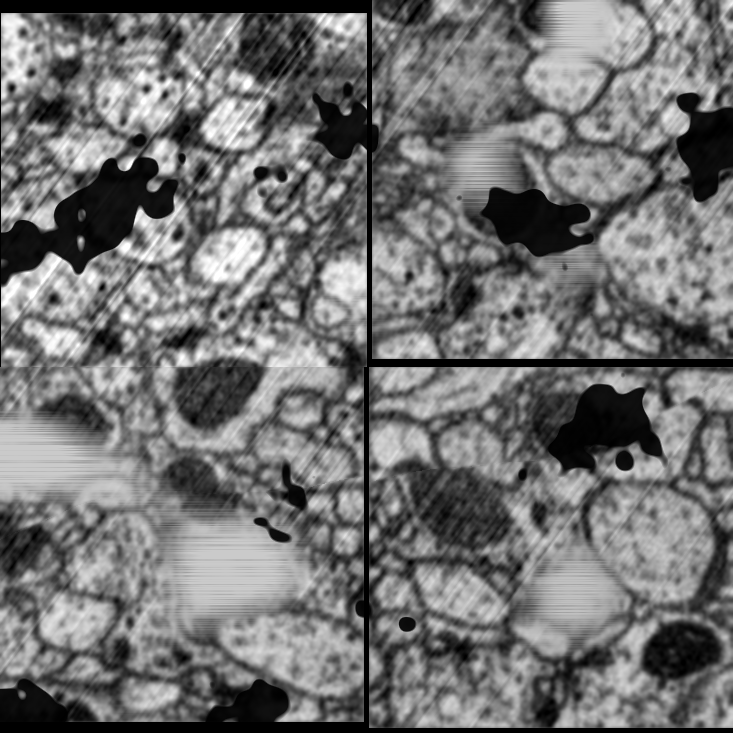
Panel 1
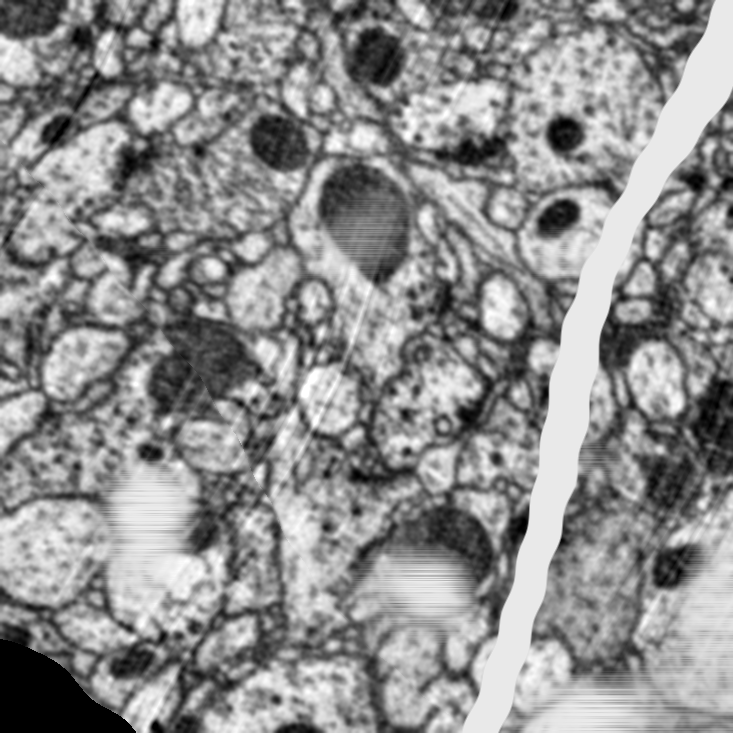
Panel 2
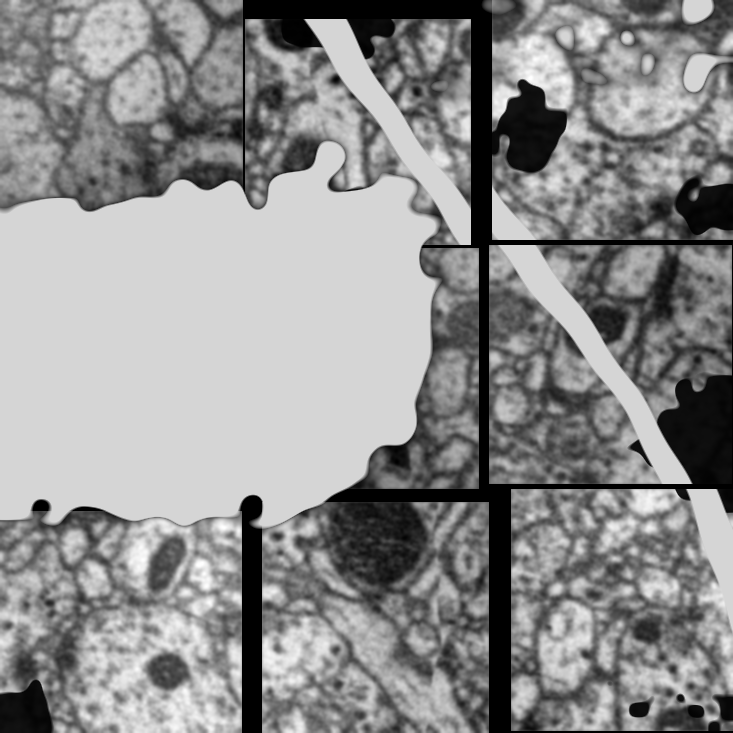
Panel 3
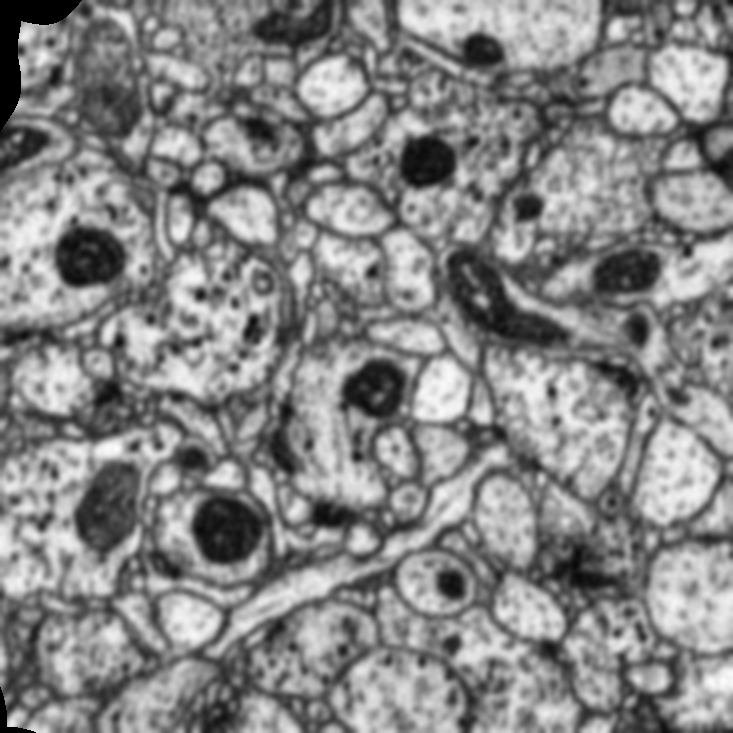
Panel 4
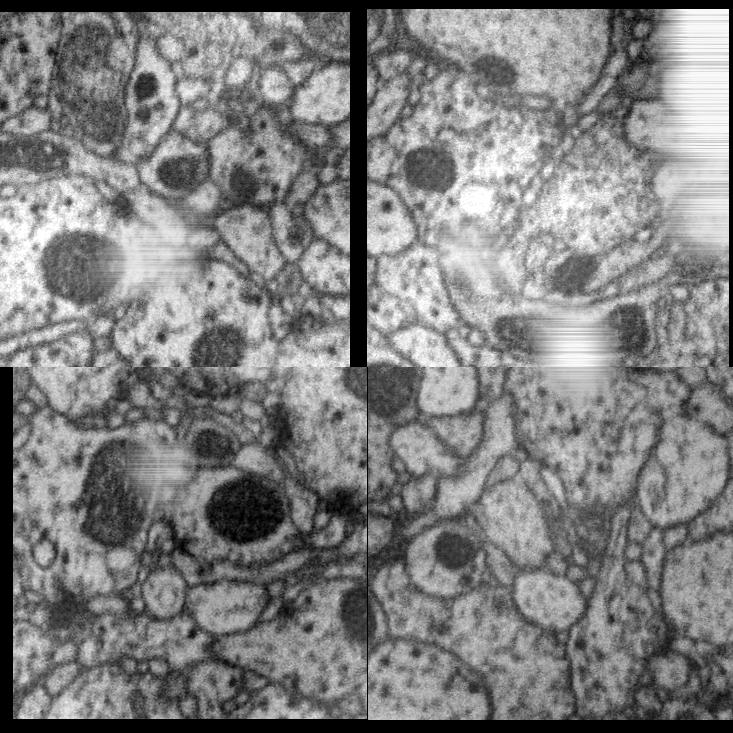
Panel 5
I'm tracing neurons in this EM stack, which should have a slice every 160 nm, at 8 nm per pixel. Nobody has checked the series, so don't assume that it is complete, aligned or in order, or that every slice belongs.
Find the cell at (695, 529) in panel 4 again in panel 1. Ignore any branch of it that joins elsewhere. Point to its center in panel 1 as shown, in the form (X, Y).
(720, 466)

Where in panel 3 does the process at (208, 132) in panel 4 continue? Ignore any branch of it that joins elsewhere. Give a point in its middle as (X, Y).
(76, 542)

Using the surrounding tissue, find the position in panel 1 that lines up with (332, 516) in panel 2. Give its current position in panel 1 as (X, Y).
(515, 312)

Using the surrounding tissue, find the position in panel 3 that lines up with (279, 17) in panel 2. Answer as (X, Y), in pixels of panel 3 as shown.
(473, 693)

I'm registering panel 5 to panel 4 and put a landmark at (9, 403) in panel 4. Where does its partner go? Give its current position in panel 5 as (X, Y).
(21, 389)

